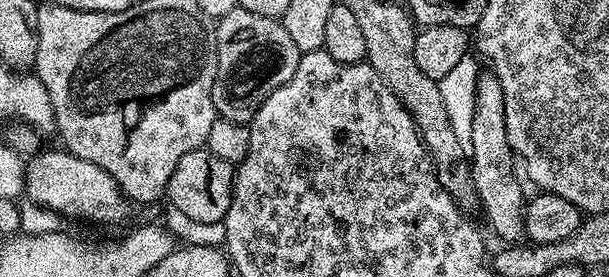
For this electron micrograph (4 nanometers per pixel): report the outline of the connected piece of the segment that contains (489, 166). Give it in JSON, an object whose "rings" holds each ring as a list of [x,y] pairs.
{"rings":[[[490,72],[480,73],[477,80],[469,165],[471,179],[479,197],[479,206],[492,228],[495,229],[496,236],[504,238],[503,242],[507,244],[518,243],[524,237],[525,197],[523,198],[523,186],[515,175],[517,159],[511,153],[509,136],[505,132],[505,102],[501,96],[501,84],[497,76]]]}

